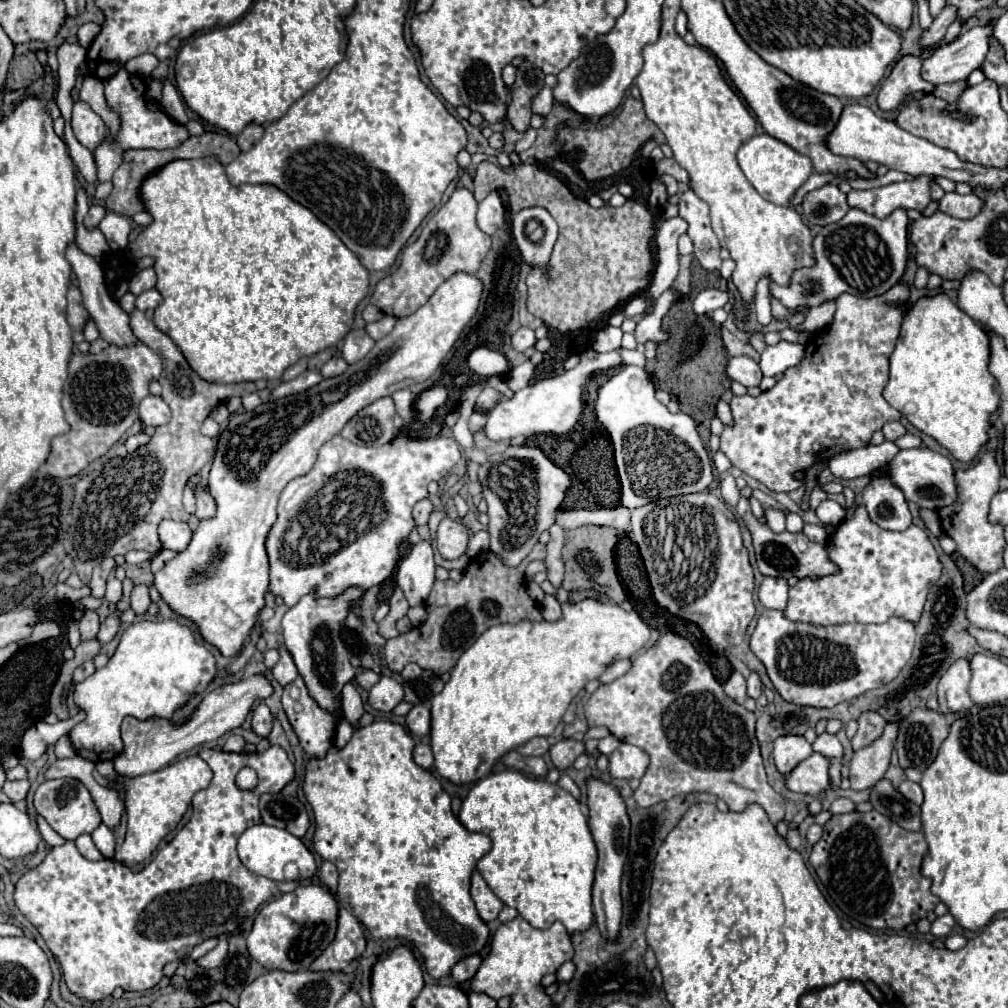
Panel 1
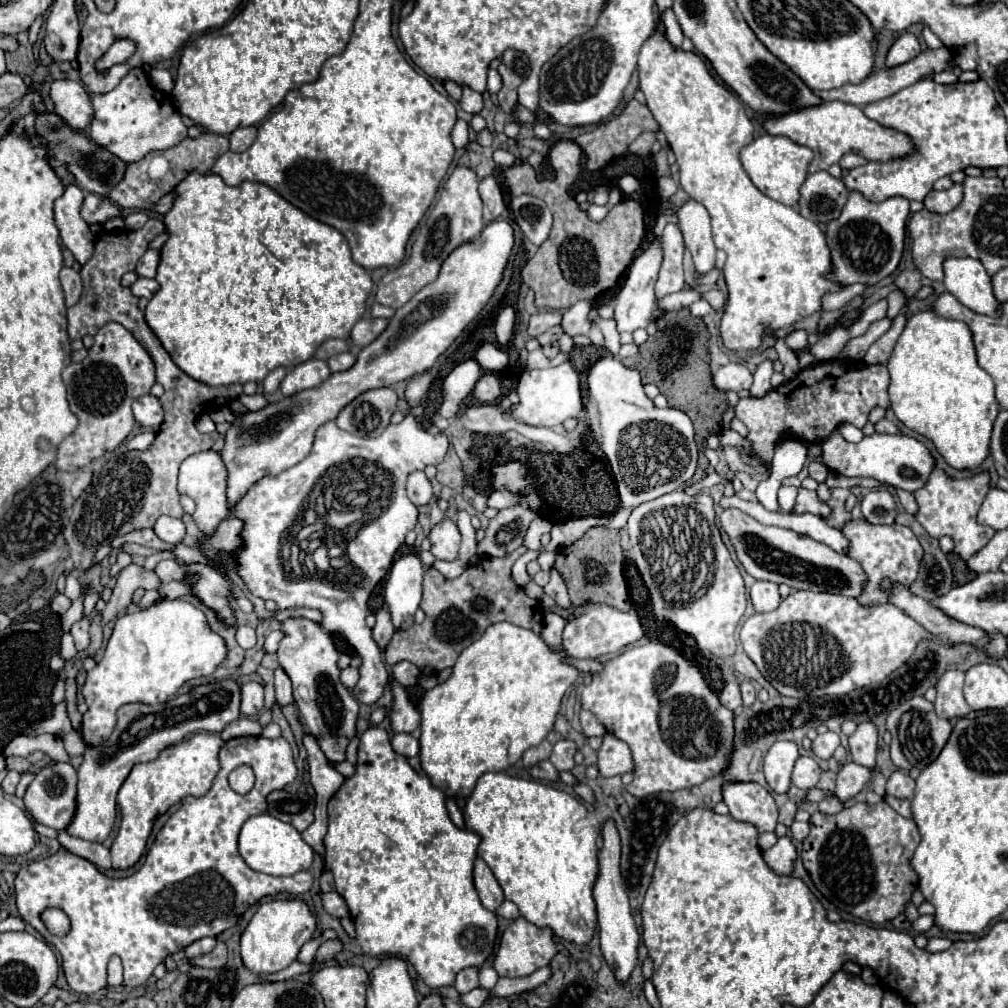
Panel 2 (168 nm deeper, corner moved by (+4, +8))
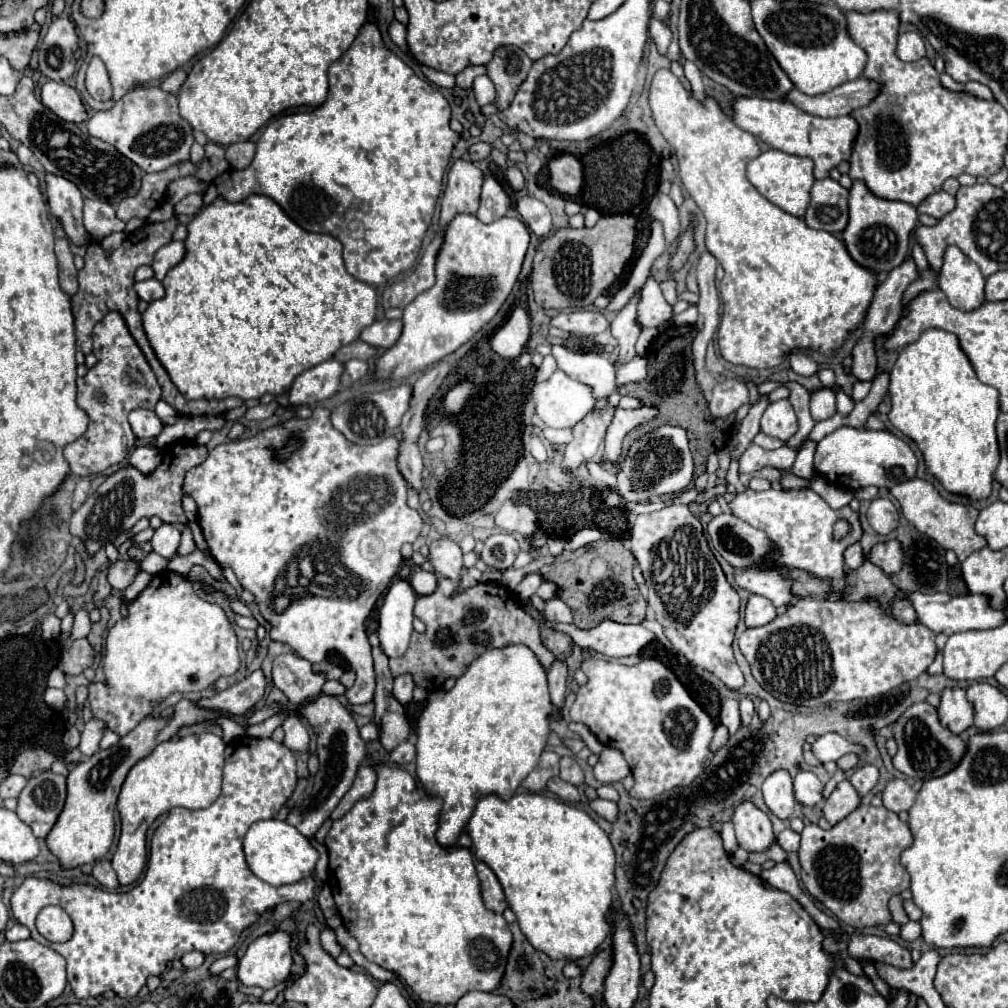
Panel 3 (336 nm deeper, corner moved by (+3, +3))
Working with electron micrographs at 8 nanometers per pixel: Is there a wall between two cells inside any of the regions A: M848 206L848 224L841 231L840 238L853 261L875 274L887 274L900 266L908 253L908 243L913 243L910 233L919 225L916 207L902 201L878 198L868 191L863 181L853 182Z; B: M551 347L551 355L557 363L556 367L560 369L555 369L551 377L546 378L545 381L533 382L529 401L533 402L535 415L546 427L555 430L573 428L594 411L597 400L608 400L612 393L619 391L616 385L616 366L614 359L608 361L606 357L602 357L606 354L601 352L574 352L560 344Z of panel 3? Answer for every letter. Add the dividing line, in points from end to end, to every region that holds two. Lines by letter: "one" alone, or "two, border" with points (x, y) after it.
A: one
B: two, border (560, 370), (583, 382), (590, 389), (591, 395), (596, 400)

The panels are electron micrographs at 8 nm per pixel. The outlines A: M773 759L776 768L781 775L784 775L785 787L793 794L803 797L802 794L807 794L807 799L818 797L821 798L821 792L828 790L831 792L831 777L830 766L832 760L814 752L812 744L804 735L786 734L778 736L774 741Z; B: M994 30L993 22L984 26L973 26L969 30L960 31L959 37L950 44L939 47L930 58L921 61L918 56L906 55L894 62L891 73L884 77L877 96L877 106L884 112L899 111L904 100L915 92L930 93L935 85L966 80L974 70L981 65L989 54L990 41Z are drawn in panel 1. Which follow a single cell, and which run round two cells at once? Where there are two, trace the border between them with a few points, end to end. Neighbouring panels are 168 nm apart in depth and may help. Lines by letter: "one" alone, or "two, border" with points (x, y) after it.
A: two, border (814, 752), (799, 761), (784, 775)
B: two, border (922, 61), (920, 74), (934, 85)

